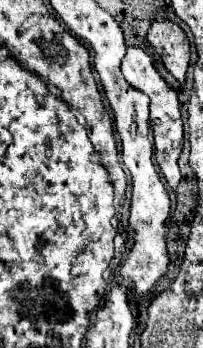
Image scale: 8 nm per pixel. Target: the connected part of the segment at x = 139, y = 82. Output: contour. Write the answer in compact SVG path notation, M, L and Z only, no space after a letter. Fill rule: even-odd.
M129 47L127 55L123 57L123 65L121 65L123 77L139 91L143 91L145 95L149 95L151 99L151 115L149 115L149 123L153 127L153 135L155 135L155 161L159 163L161 173L167 179L169 187L177 187L181 173L177 167L177 159L181 155L181 147L183 147L183 125L181 125L181 115L179 115L179 101L177 101L177 93L165 83L165 79L159 75L159 71L153 65L153 59L141 49L141 47Z

